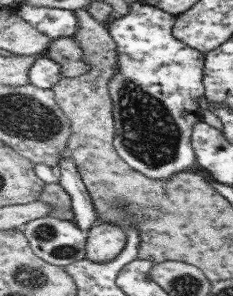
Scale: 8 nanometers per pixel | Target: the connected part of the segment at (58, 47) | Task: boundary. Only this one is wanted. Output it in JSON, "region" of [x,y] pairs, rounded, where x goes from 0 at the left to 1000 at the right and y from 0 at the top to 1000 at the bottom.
{"region":[[[313,128],[219,135],[197,159],[193,189],[258,220],[270,267],[330,260],[378,236],[378,220],[352,206],[352,166]]]}

